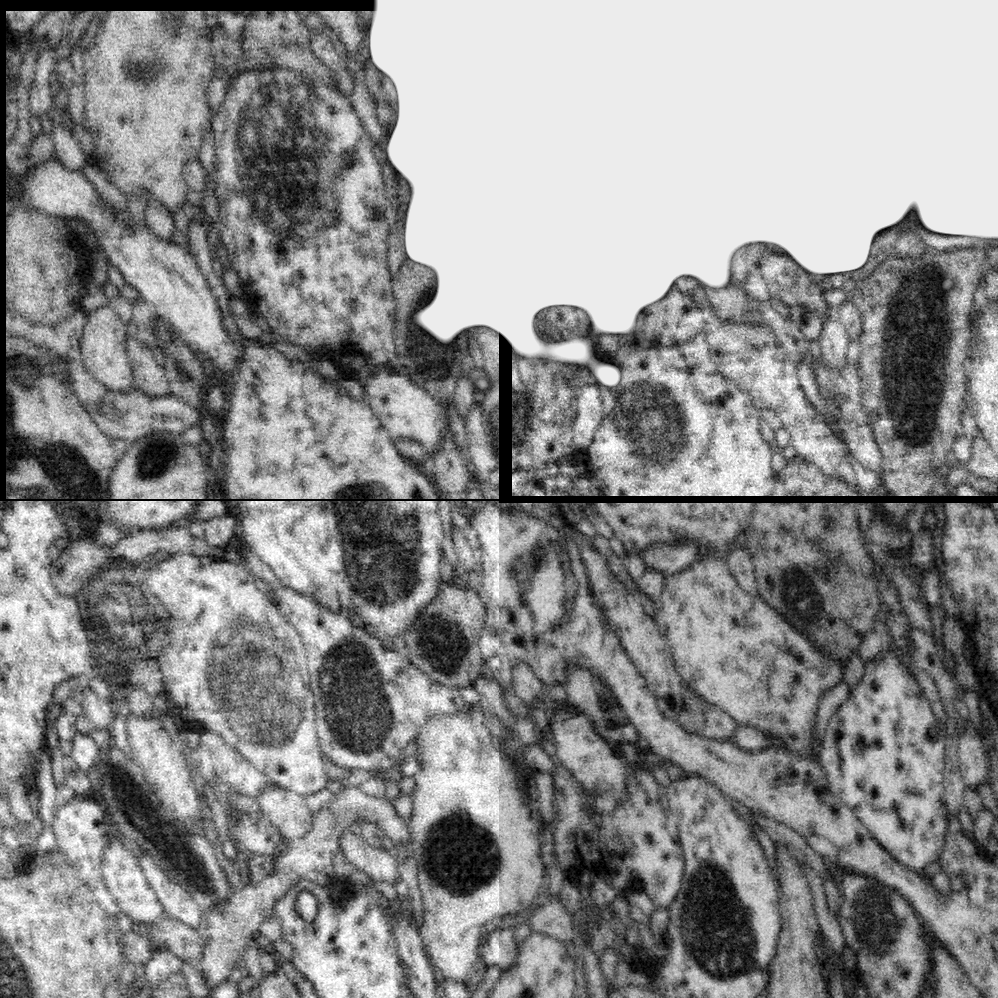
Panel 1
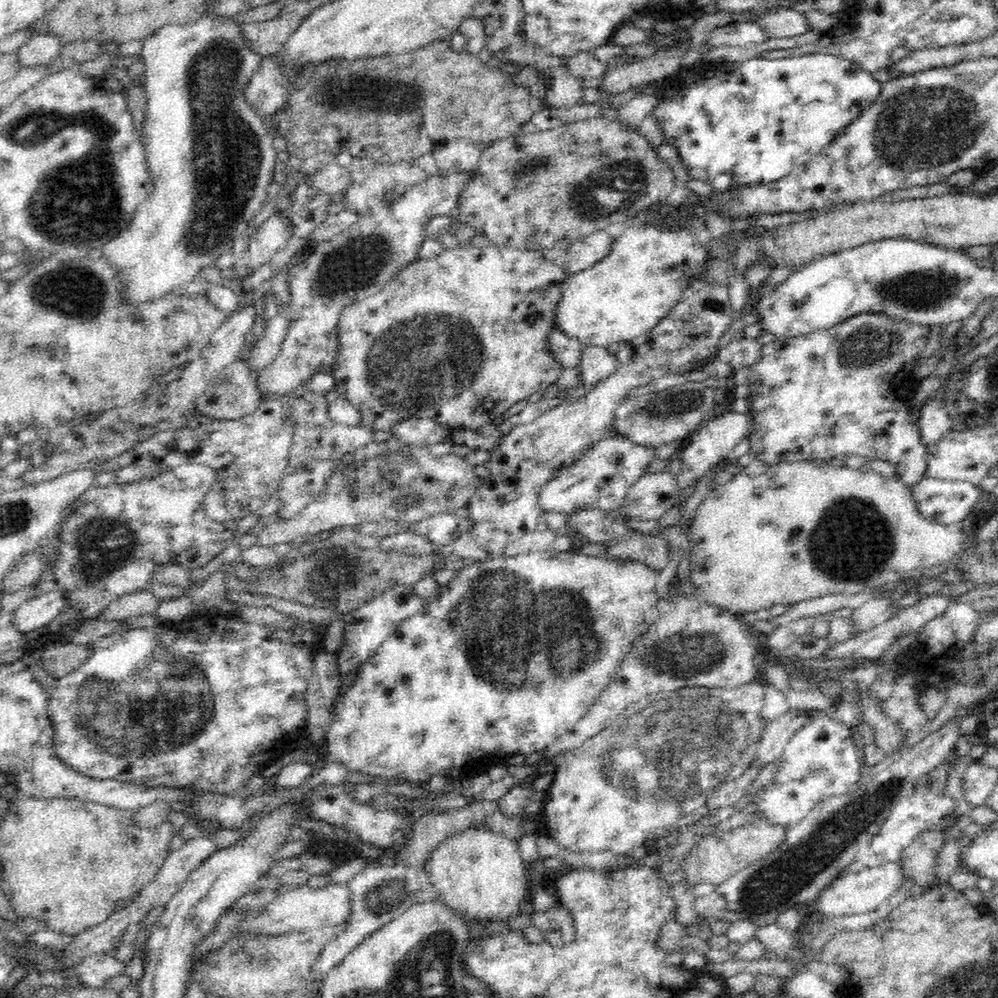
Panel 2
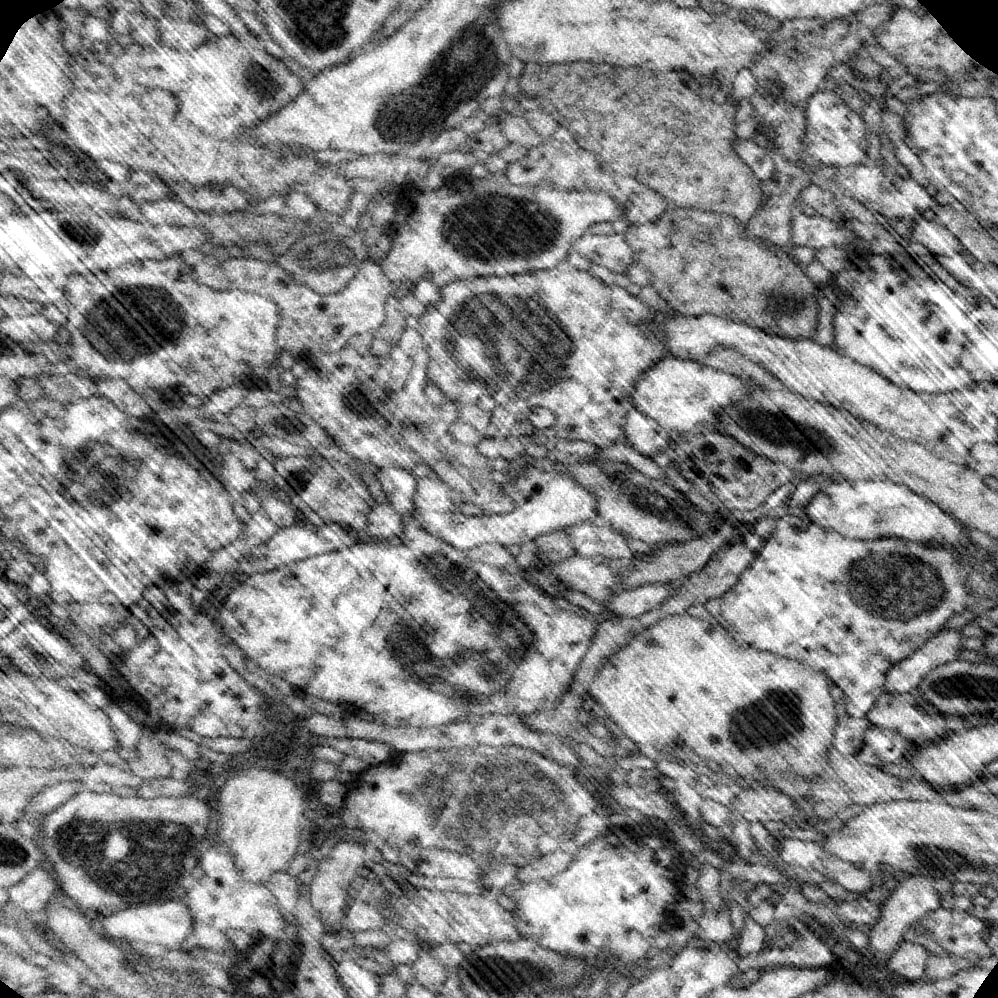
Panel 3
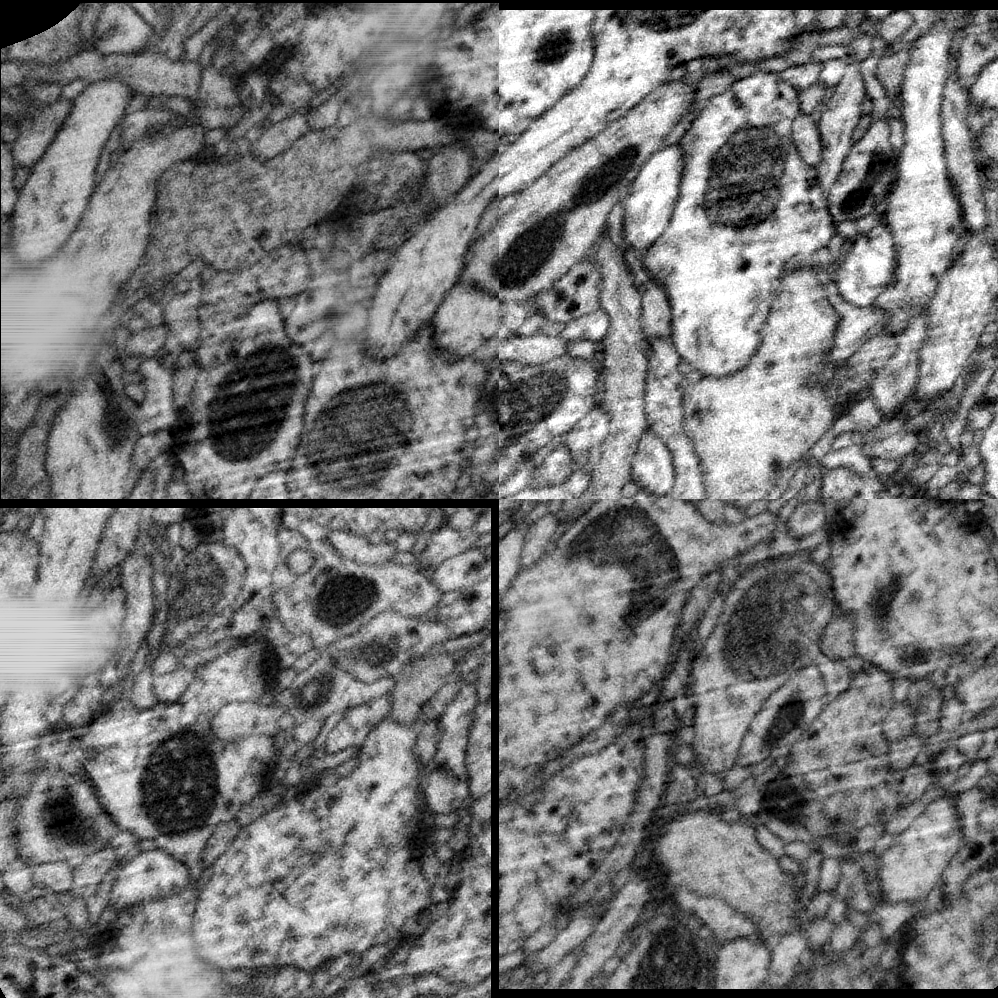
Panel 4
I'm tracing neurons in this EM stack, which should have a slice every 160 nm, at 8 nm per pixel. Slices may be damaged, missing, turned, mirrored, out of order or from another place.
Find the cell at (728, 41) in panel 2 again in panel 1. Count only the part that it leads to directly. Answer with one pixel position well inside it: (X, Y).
(972, 756)

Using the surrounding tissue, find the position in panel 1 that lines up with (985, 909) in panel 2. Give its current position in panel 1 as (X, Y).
(99, 994)

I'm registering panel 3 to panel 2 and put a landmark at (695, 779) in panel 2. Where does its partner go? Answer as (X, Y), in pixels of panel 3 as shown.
(500, 840)

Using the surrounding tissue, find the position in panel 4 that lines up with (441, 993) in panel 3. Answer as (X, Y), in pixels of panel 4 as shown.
(924, 750)

